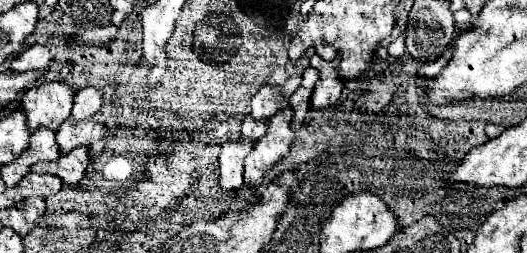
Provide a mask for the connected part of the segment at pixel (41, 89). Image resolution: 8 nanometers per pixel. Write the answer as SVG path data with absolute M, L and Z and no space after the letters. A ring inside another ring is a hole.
M43 82L31 88L21 98L21 108L27 114L27 124L31 130L37 126L47 126L57 130L69 116L73 108L73 88L67 82Z

